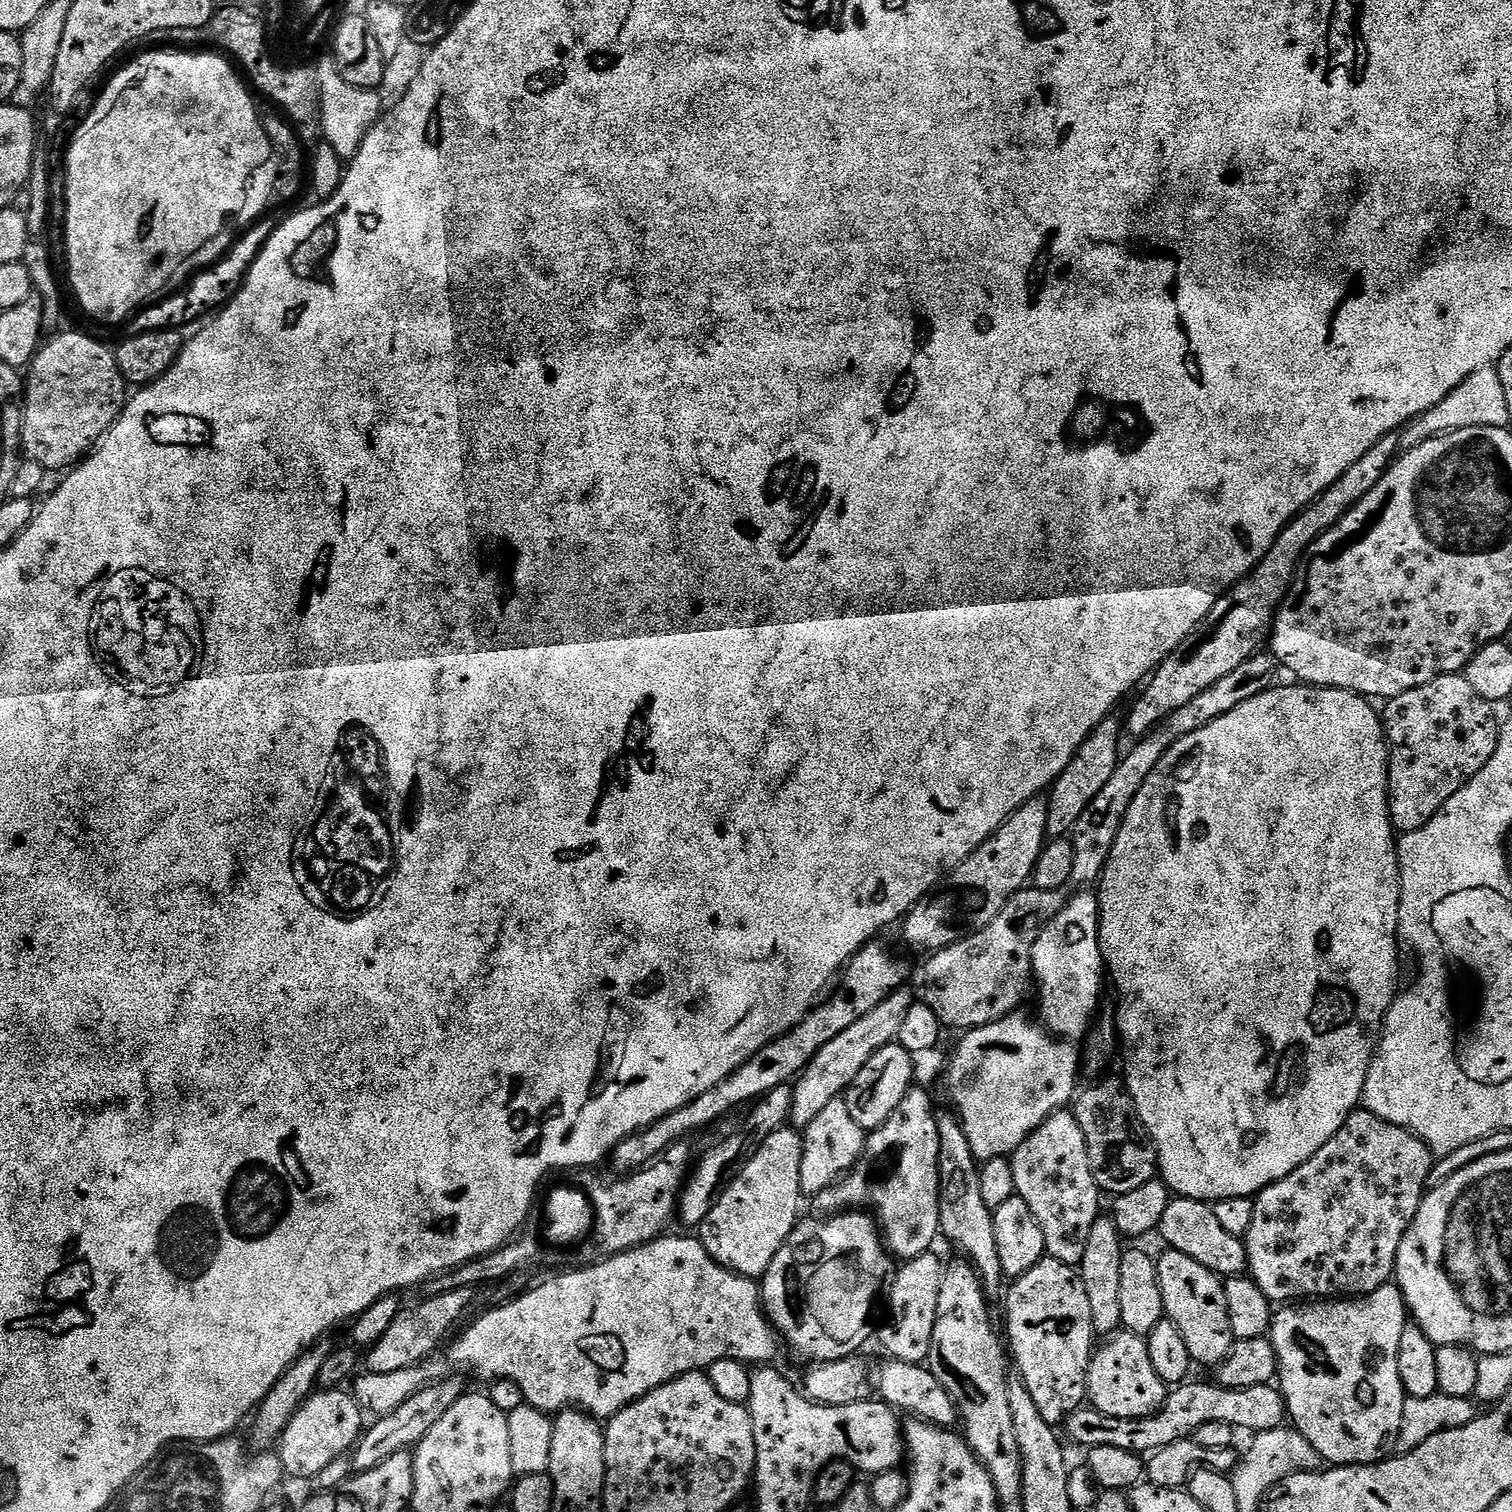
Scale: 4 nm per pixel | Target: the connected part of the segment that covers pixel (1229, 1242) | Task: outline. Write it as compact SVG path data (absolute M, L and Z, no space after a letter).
M1169 1199L1166 1214L1162 1214L1162 1222L1158 1236L1168 1243L1173 1252L1186 1254L1186 1258L1194 1258L1198 1266L1206 1266L1216 1276L1231 1278L1243 1276L1248 1272L1248 1251L1241 1237L1229 1234L1214 1218L1212 1204L1203 1200Z

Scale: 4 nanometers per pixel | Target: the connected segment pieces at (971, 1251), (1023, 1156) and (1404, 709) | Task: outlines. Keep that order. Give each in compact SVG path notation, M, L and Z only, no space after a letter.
M939 1111L936 1116L939 1136L939 1222L941 1235L960 1248L969 1263L980 1275L985 1293L998 1293L1004 1275L1001 1270L997 1246L994 1239L993 1209L986 1206L982 1197L979 1161L970 1150L969 1139L953 1111Z
M1072 1110L1055 1112L1010 1157L1014 1170L1016 1195L1030 1206L1038 1226L1042 1226L1042 1238L1046 1238L1046 1253L1051 1259L1078 1266L1082 1254L1086 1254L1086 1242L1090 1230L1102 1214L1102 1193L1094 1182L1090 1170L1090 1154L1086 1150L1086 1138L1082 1126L1078 1126Z
M1462 674L1434 678L1414 690L1406 690L1406 694L1392 697L1383 707L1384 735L1391 749L1388 758L1388 809L1393 829L1403 834L1426 826L1426 822L1442 810L1444 803L1463 784L1484 769L1486 762L1490 762L1496 753L1500 724L1492 713L1495 712L1493 705L1483 700Z

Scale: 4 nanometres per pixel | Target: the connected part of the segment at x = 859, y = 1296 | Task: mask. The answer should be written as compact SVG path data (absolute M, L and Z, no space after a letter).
M845 1210L831 1218L816 1219L820 1220L801 1219L778 1254L774 1254L774 1262L770 1262L758 1284L760 1302L779 1339L802 1359L812 1360L808 1362L842 1360L857 1355L871 1336L873 1339L878 1324L876 1307L879 1304L881 1307L898 1264L882 1239L877 1221L867 1211Z

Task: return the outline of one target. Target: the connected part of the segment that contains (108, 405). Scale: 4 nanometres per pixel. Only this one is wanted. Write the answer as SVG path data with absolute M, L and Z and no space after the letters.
M64 332L45 343L32 360L26 376L26 395L22 400L22 452L44 469L71 469L81 463L104 439L104 433L124 411L126 382L118 370L115 351L84 332Z

